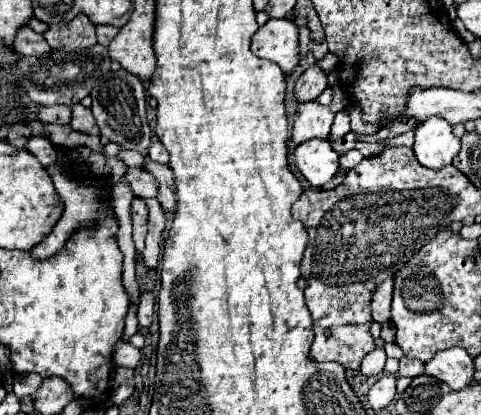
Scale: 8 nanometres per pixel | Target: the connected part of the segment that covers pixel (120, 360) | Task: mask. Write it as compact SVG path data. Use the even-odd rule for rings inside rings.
M118 342L116 350L114 350L114 364L116 366L126 366L126 368L136 368L142 360L142 352L138 348L134 348L132 344L126 342Z

